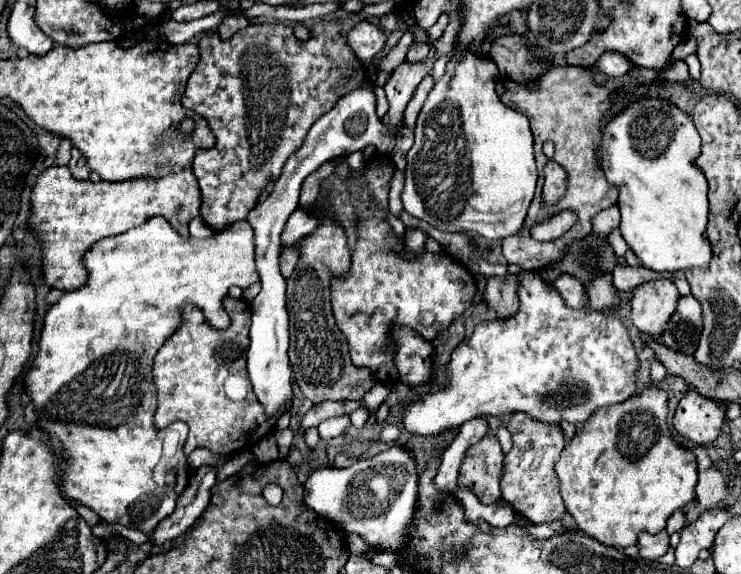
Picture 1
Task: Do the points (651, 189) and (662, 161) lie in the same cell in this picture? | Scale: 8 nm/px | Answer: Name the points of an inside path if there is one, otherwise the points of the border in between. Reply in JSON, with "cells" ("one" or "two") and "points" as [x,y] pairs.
{"cells":"one","points":[[654,175]]}

